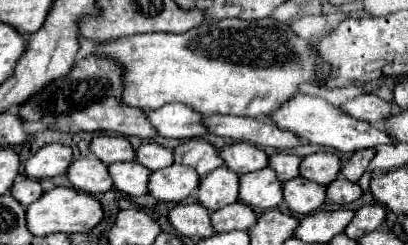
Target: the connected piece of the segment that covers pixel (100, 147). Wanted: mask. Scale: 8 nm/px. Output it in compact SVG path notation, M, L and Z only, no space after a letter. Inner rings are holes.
M101 134L91 140L89 150L103 162L103 164L113 164L113 162L127 162L133 160L133 146L125 136L109 136Z

